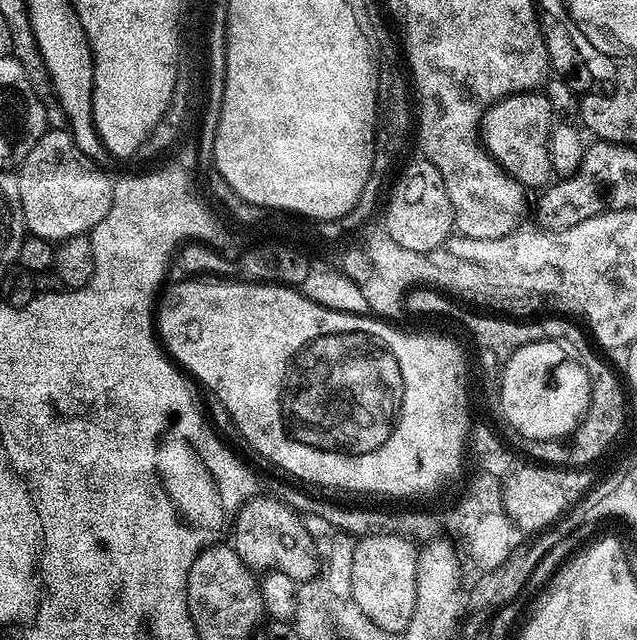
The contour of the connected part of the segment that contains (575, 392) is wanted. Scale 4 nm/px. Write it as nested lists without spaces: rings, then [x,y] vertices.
[[[542,340],[522,346],[506,361],[499,375],[501,414],[520,436],[536,440],[558,440],[572,435],[586,414],[592,387],[582,365],[574,360],[566,348],[550,340]]]

